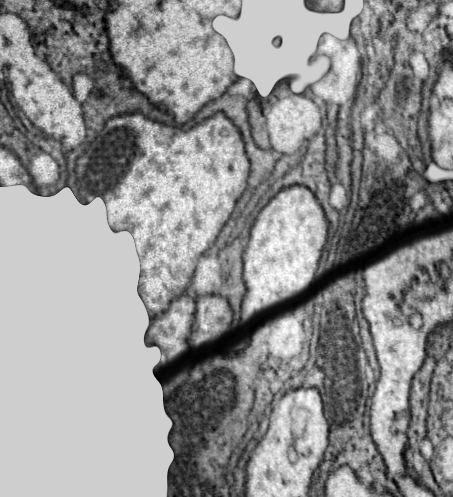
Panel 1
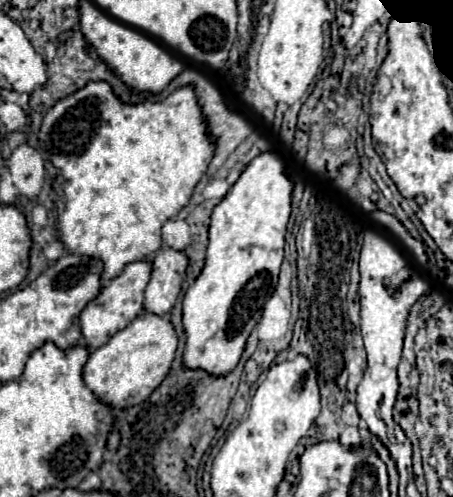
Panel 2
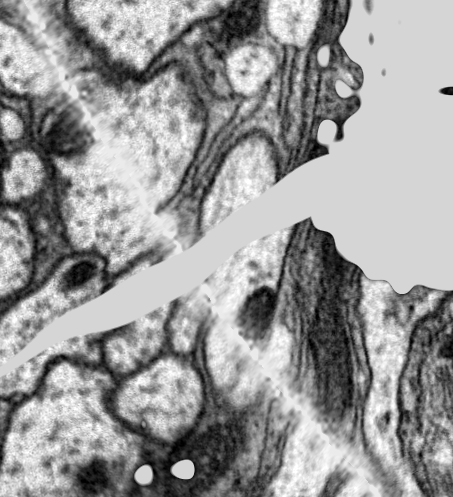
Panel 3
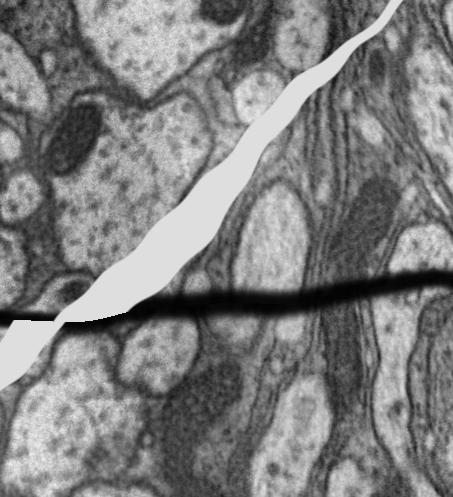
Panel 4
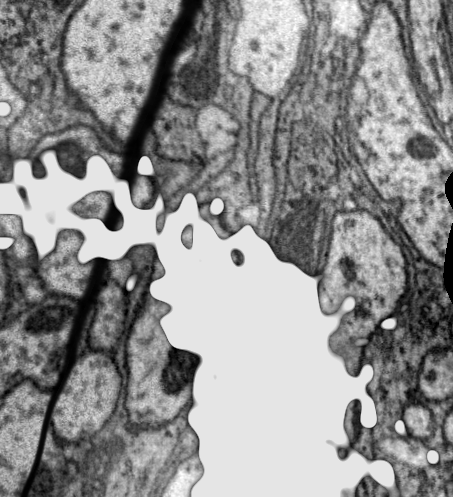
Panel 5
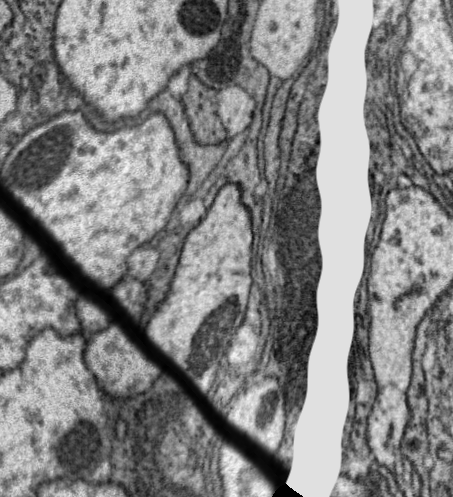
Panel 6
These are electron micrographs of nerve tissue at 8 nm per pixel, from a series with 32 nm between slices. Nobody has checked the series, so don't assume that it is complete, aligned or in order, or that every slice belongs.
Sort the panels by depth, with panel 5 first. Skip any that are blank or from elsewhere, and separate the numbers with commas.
5, 6, 2, 3, 4, 1

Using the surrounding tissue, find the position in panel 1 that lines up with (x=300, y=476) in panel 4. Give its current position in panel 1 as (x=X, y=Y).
(x=298, y=482)

